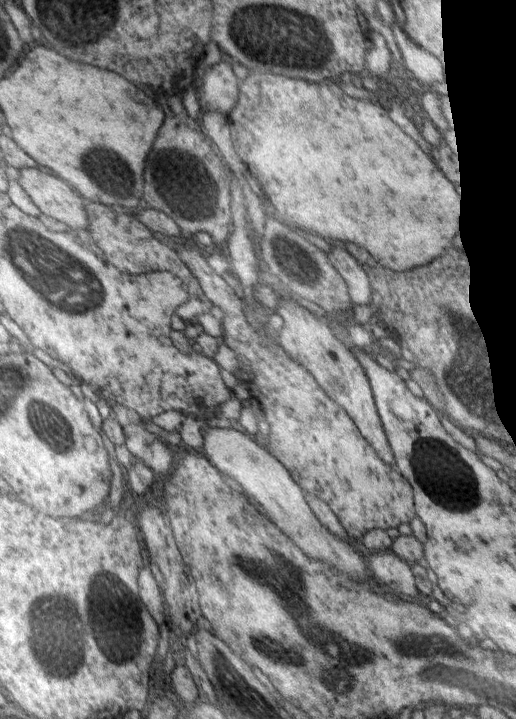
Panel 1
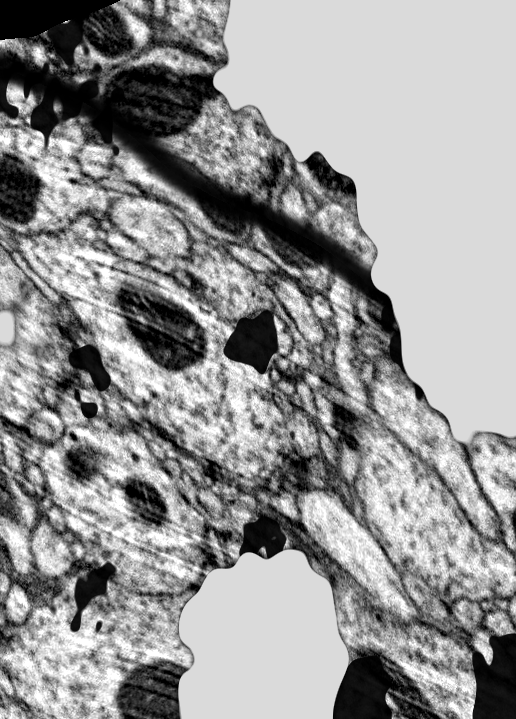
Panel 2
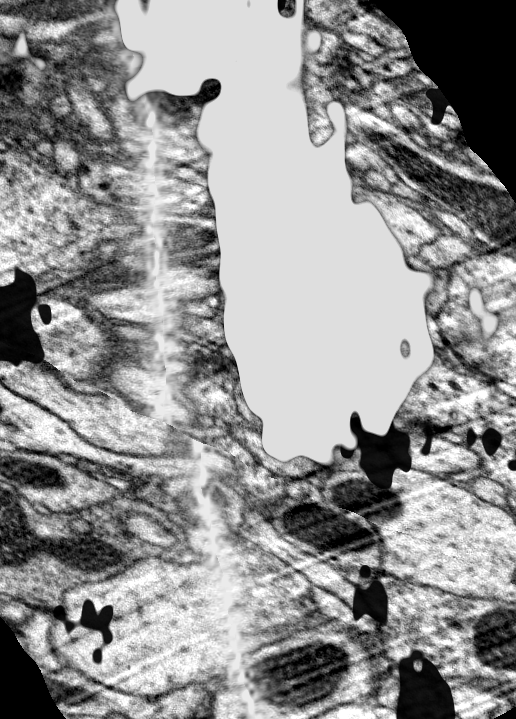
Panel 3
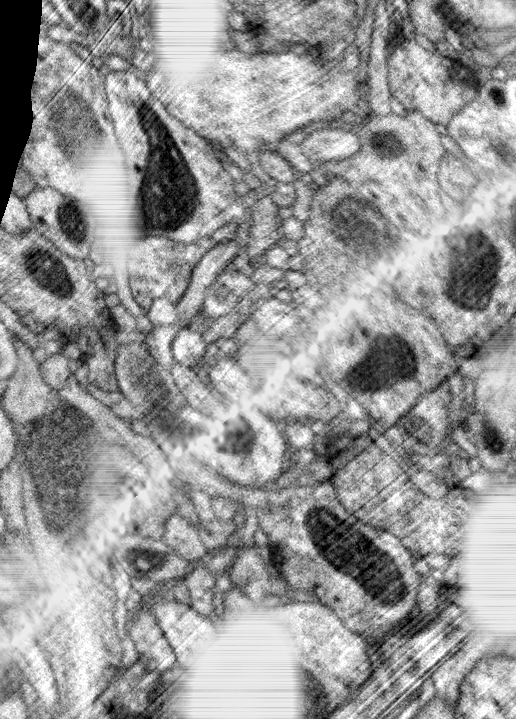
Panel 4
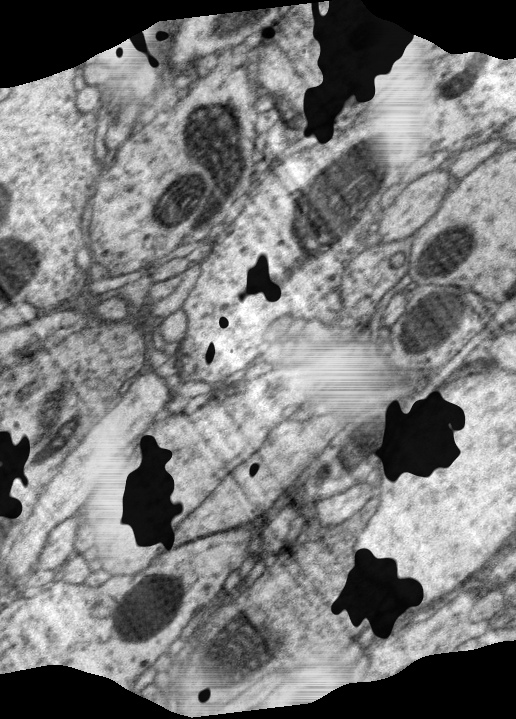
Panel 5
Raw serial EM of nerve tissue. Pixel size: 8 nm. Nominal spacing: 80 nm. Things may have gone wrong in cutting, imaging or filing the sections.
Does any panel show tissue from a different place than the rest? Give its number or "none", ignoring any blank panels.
4

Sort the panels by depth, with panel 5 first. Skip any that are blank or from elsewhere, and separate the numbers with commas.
5, 1, 2, 3

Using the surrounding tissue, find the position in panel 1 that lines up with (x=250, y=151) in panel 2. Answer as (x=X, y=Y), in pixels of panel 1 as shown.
(x=178, y=44)

